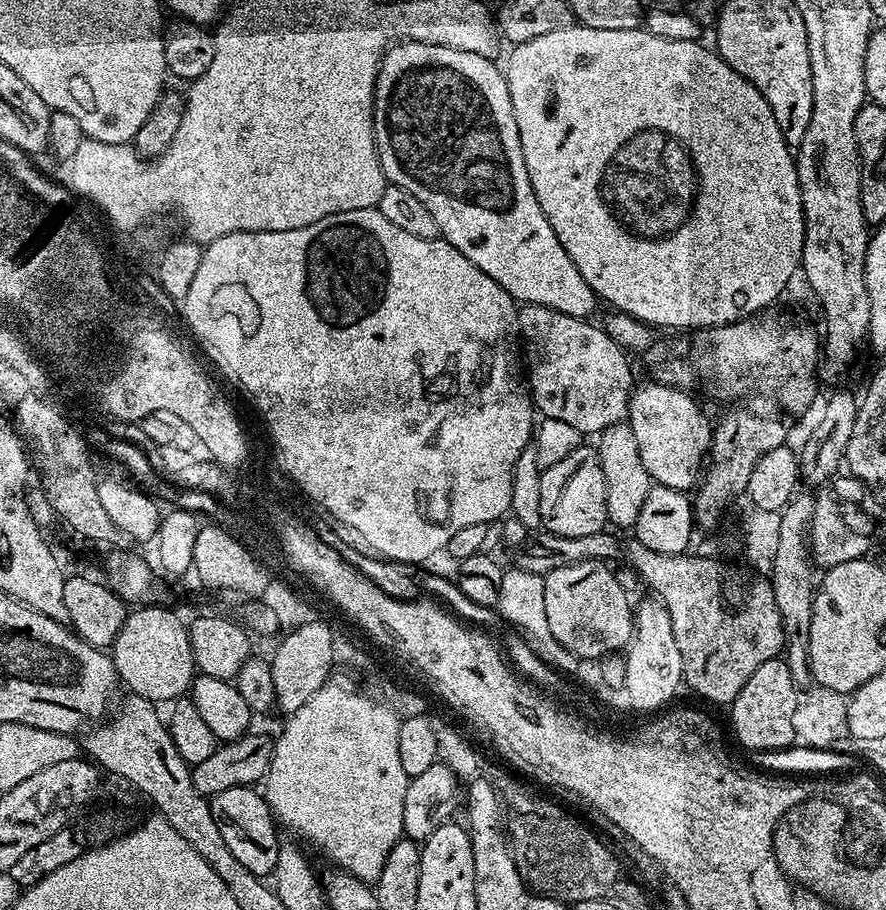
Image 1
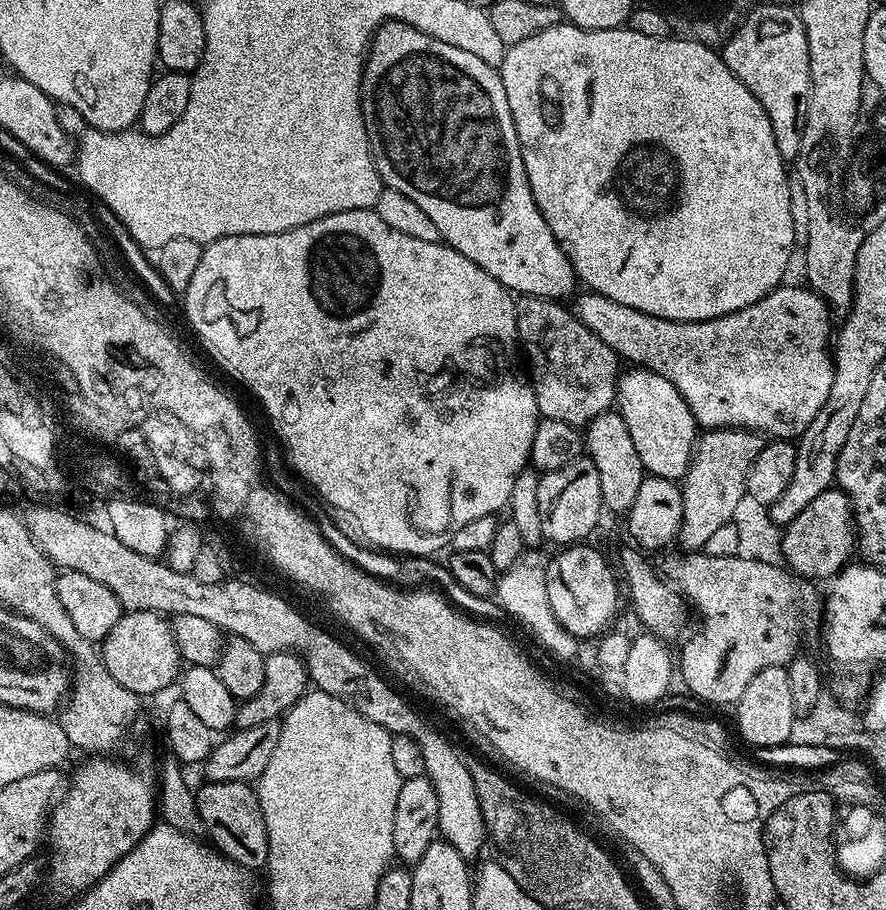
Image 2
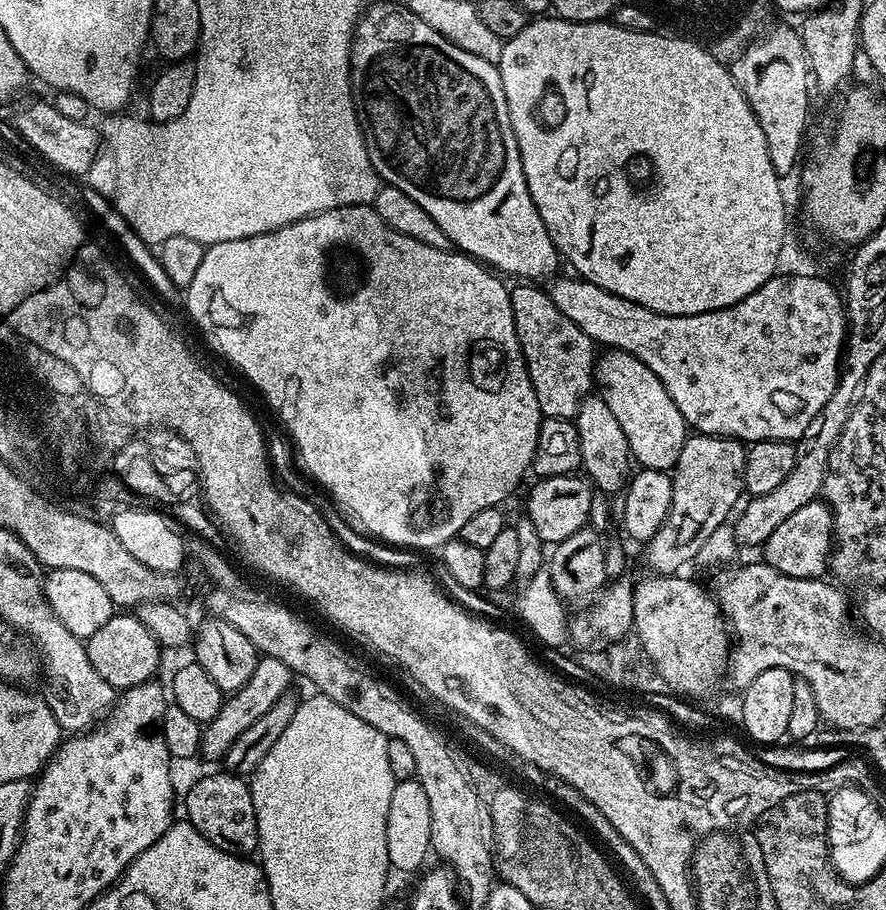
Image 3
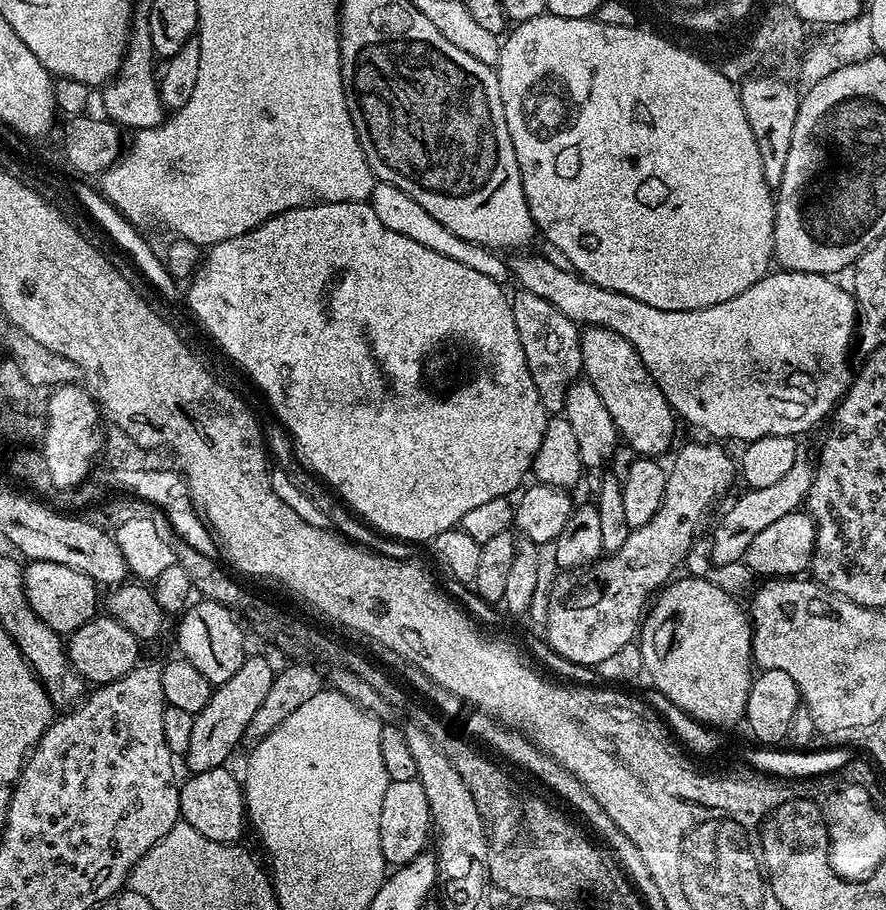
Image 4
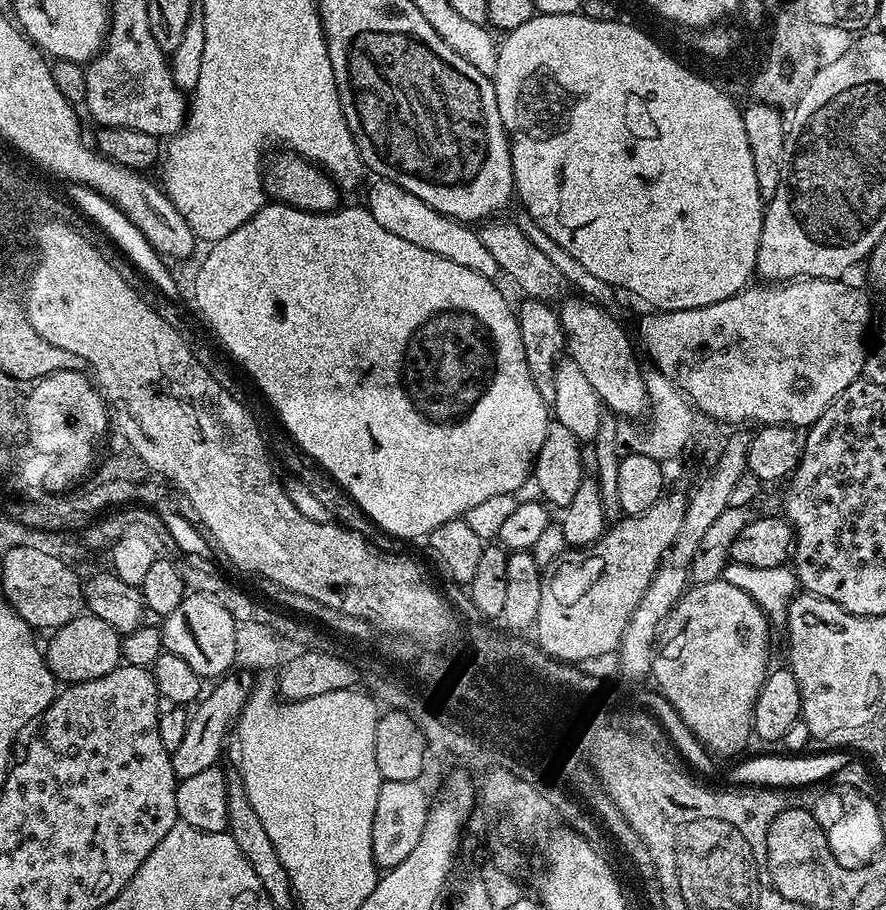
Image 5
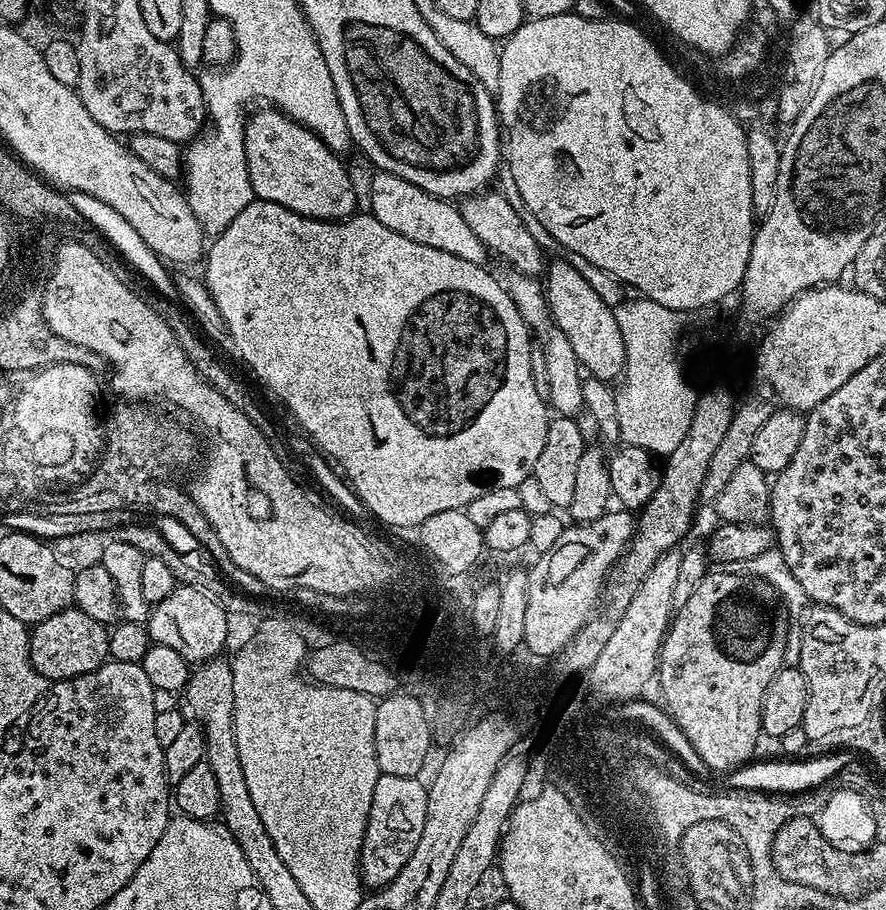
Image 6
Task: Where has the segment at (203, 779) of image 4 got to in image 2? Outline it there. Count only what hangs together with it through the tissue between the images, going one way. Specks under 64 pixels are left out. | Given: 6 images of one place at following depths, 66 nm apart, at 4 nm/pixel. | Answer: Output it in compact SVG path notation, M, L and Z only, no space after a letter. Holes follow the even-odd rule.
M208 780L201 788L195 789L195 794L204 832L216 851L245 870L263 869L268 863L268 835L266 818L262 818L262 806L256 797L255 787L248 782Z

